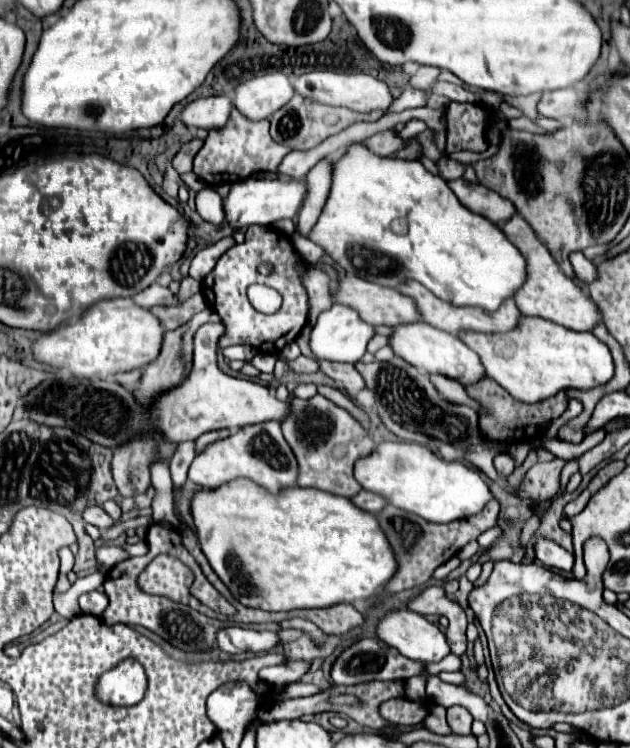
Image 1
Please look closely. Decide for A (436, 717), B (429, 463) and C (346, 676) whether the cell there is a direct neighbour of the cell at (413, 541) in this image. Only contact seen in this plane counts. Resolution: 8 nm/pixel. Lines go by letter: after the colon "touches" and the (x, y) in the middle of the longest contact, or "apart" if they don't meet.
A: apart
B: touches (438, 522)
C: apart

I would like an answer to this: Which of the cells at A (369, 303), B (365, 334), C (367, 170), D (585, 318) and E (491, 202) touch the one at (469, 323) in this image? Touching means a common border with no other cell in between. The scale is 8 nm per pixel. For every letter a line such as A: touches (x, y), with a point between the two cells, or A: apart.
A: touches (414, 302)
B: apart
C: touches (452, 303)
D: touches (517, 307)
E: apart

